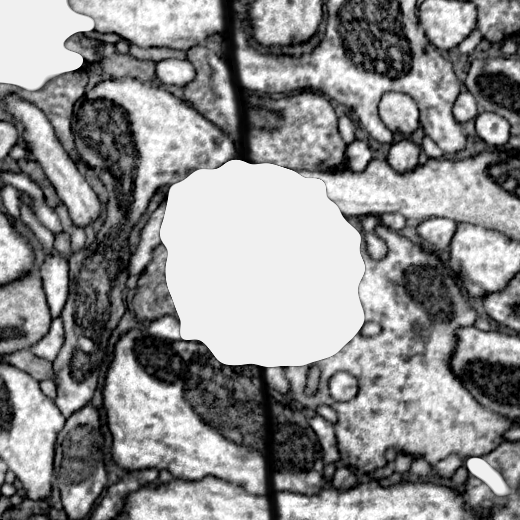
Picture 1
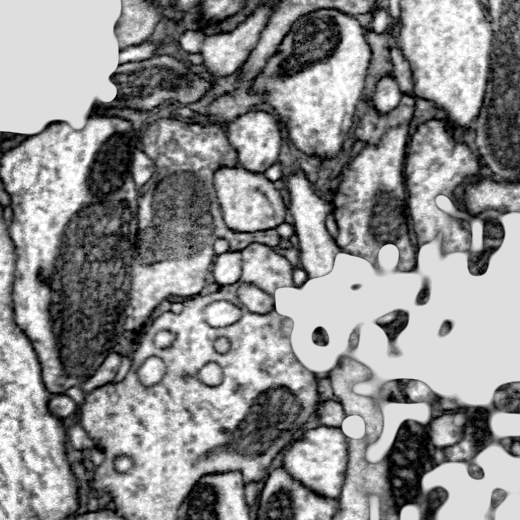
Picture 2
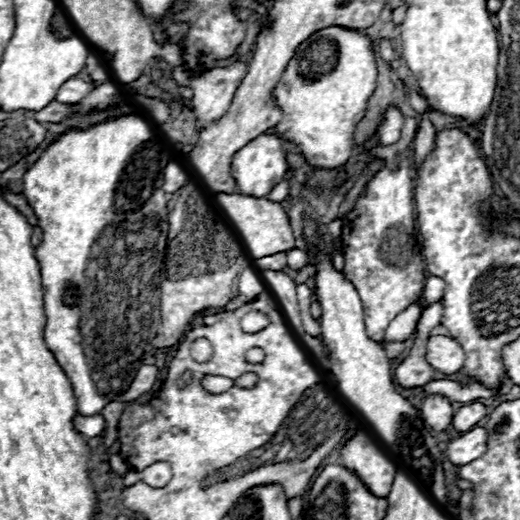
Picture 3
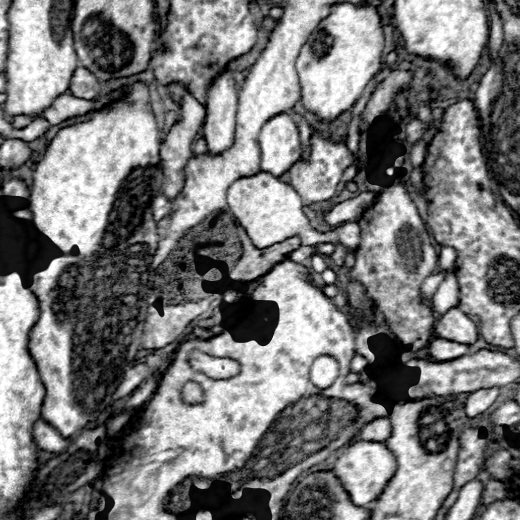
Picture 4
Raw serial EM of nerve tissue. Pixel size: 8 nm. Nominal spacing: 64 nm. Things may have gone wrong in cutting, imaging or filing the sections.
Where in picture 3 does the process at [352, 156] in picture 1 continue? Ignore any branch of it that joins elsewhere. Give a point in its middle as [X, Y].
[400, 328]

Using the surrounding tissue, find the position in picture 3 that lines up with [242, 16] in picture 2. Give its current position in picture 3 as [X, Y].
[238, 44]

